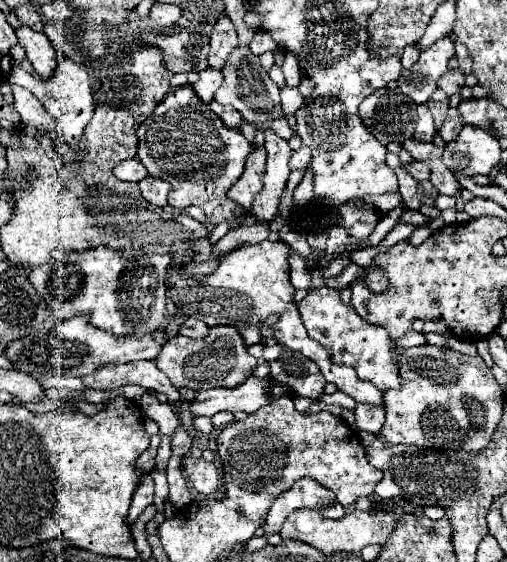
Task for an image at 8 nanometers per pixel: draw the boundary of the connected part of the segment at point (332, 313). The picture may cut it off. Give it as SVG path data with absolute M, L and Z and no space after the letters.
M323 286L323 288L315 288L313 292L309 292L299 302L299 312L301 312L303 324L307 328L307 334L313 340L317 340L319 344L323 344L331 352L331 360L335 364L353 366L361 380L369 380L369 382L373 382L381 390L389 390L389 388L399 388L401 386L399 370L395 366L393 346L395 348L409 348L409 346L423 346L423 344L427 344L425 336L415 332L415 330L409 330L399 340L387 342L383 338L383 328L363 320L355 312L353 306L347 306L347 304L341 302L339 292L333 290L333 288L325 288Z

